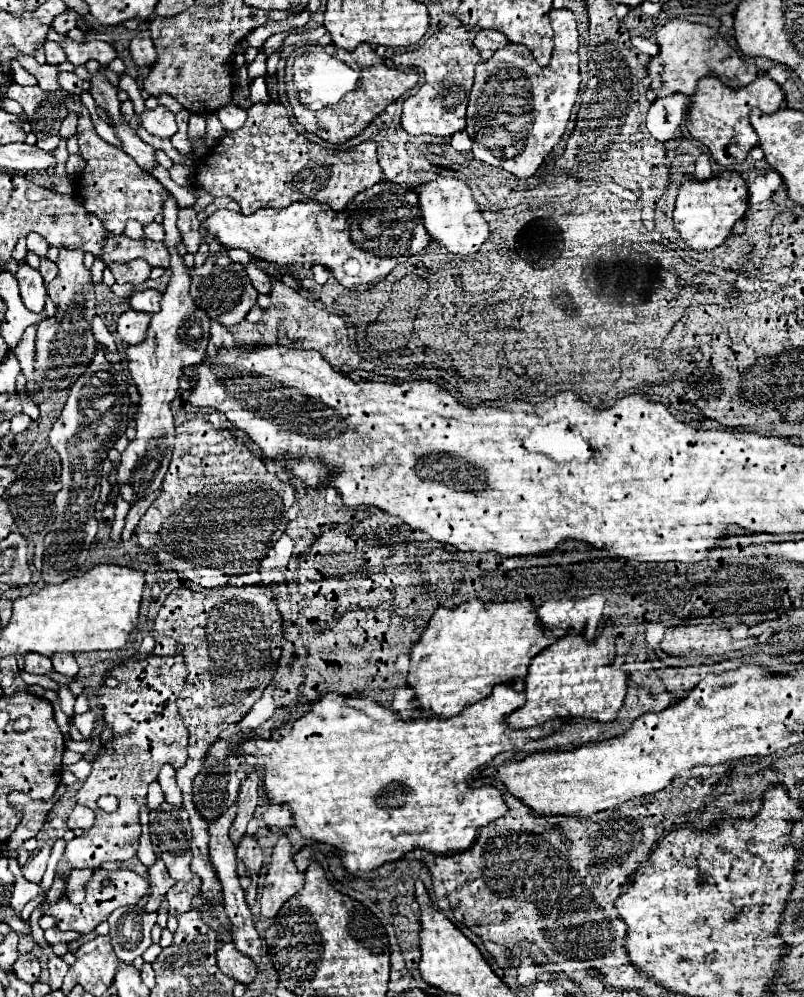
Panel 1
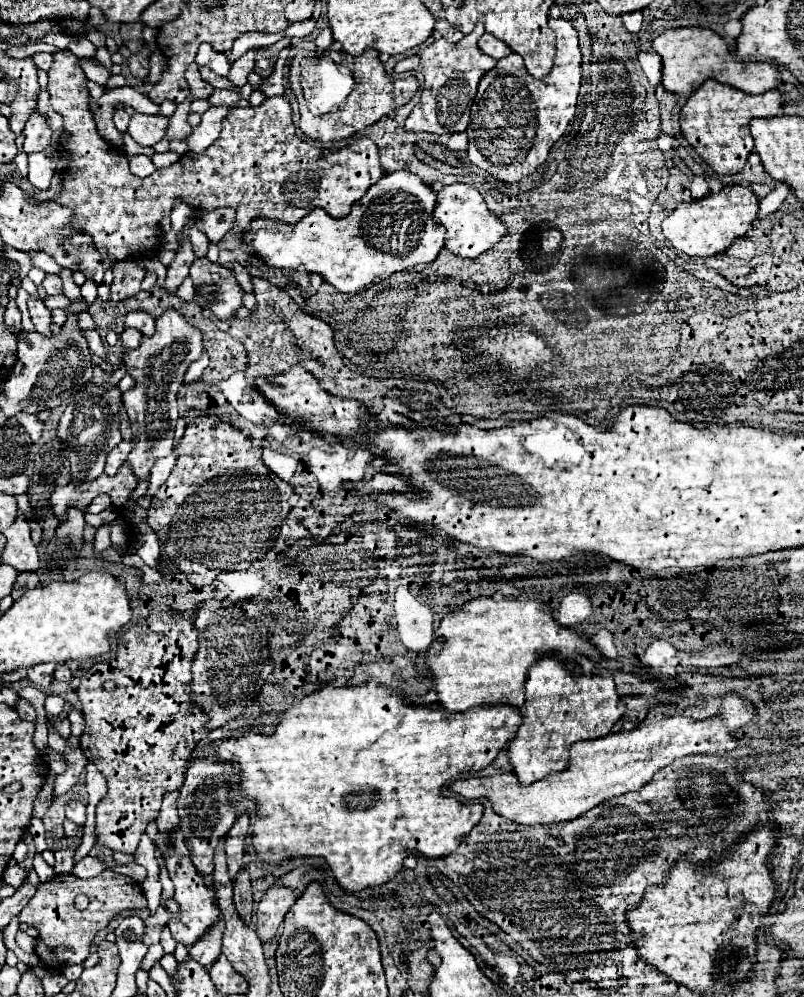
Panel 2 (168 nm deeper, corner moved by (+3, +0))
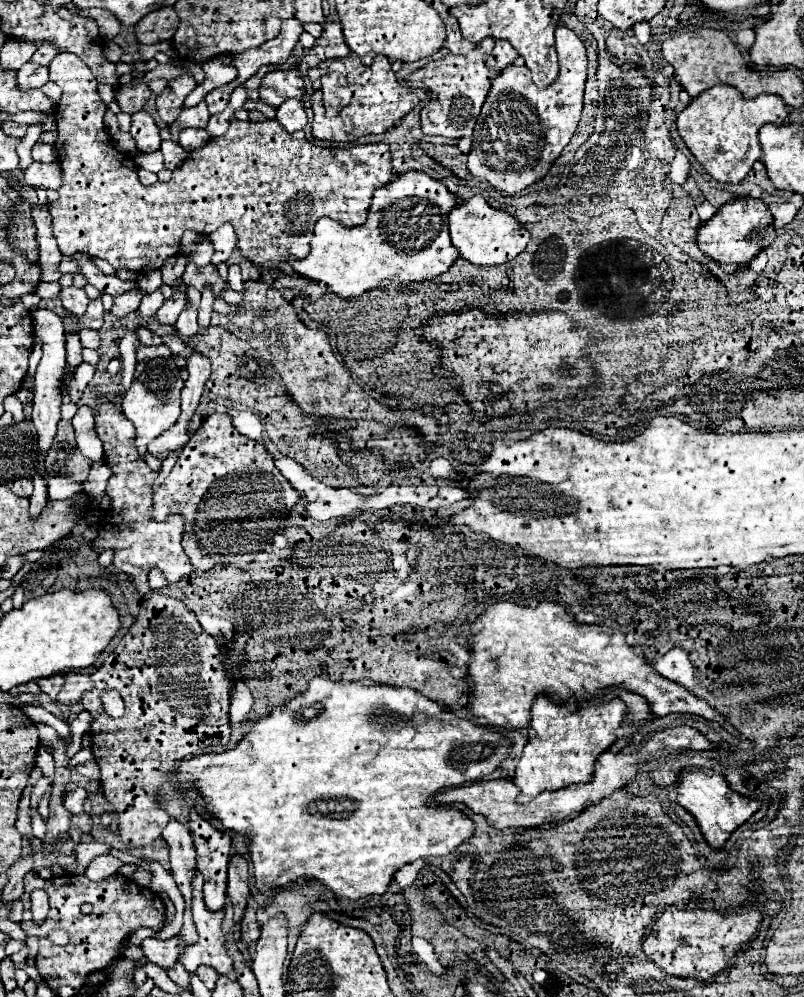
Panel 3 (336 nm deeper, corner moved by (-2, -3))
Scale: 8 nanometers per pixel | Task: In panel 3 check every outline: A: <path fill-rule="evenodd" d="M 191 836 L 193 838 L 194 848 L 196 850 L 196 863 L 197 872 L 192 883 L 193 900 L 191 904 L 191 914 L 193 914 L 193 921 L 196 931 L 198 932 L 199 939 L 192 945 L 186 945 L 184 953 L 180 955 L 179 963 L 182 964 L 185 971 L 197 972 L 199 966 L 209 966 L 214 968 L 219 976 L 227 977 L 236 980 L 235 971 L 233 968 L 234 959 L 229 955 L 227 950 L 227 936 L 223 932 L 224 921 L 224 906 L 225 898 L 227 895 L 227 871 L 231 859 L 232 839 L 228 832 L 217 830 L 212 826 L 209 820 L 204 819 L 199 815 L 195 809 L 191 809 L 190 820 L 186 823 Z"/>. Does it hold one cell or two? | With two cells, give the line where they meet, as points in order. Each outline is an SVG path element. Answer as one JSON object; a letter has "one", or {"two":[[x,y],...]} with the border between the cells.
{"A":{"two":[[197,871],[202,877],[204,906],[210,911],[222,911]]}}

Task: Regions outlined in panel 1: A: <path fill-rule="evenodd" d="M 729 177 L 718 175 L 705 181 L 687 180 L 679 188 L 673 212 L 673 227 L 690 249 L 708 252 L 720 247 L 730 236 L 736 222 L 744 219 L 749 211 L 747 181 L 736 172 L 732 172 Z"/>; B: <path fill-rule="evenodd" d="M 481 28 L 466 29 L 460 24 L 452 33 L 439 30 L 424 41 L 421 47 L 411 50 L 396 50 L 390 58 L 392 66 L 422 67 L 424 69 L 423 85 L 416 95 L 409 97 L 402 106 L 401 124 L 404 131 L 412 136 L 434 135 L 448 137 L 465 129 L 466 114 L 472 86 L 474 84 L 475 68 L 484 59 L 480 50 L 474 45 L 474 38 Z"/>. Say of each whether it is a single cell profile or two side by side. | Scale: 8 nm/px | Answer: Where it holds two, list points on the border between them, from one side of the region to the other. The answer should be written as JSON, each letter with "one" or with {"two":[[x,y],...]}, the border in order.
{"A":"one","B":"one"}

